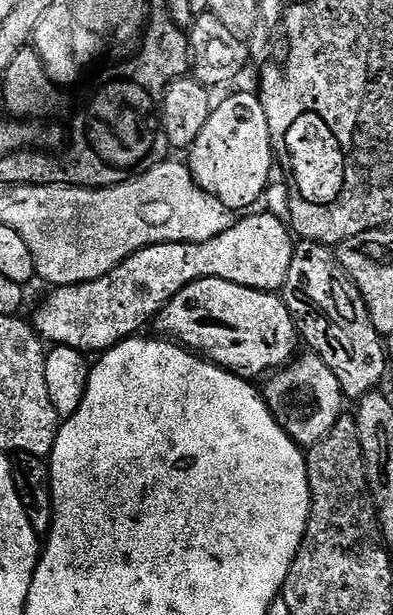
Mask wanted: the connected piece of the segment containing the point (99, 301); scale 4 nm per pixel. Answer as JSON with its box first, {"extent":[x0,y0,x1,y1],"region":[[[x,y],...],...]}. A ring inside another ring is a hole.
{"extent":[32,212,295,352],"region":[[[250,212],[245,216],[239,217],[235,221],[234,226],[228,228],[226,232],[220,236],[216,236],[212,240],[204,240],[203,242],[161,242],[155,246],[146,246],[142,250],[138,250],[132,256],[128,256],[116,268],[112,268],[104,276],[100,276],[91,282],[81,282],[75,286],[60,286],[49,291],[50,295],[43,300],[38,306],[38,311],[32,317],[32,325],[39,335],[47,343],[54,346],[67,346],[68,348],[76,348],[83,352],[91,352],[90,350],[98,350],[97,352],[105,352],[110,350],[117,342],[123,342],[126,338],[133,338],[139,333],[138,330],[142,325],[149,323],[160,312],[160,308],[164,308],[164,304],[168,304],[168,300],[172,300],[172,296],[176,296],[176,292],[180,292],[188,284],[192,284],[201,278],[219,278],[220,280],[232,280],[232,284],[244,284],[248,288],[256,288],[257,290],[269,290],[271,292],[281,291],[285,282],[285,276],[288,274],[288,266],[292,261],[295,239],[292,237],[292,230],[285,221],[282,222],[274,214],[254,214],[258,212]]]}

